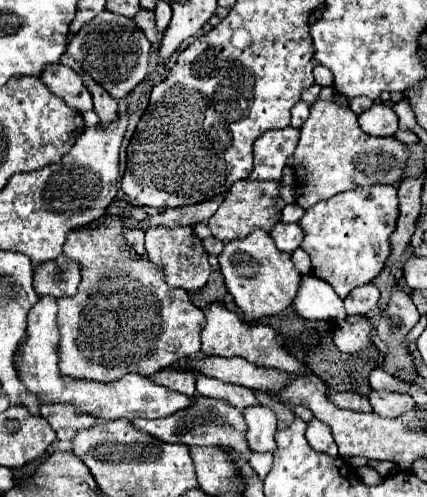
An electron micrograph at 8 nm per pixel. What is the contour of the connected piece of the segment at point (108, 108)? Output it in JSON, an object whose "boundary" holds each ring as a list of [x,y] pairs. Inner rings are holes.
{"boundary":[[[80,70],[80,76],[82,76],[84,86],[90,90],[92,98],[94,98],[94,110],[96,110],[100,122],[106,124],[106,122],[116,120],[116,116],[118,116],[118,102],[108,92],[104,92],[96,82],[92,82],[92,78],[88,78],[88,74],[84,76],[82,70]]]}

